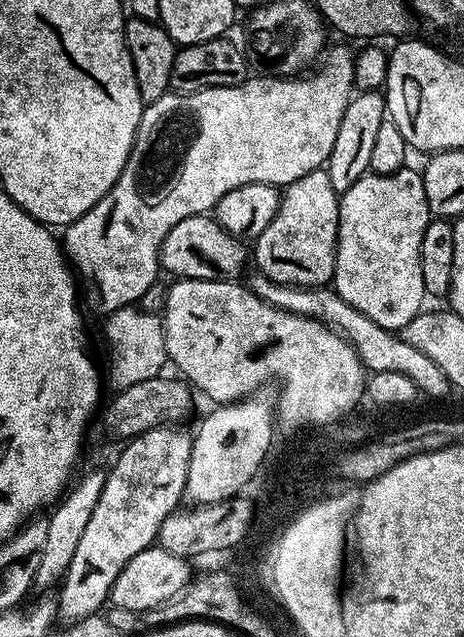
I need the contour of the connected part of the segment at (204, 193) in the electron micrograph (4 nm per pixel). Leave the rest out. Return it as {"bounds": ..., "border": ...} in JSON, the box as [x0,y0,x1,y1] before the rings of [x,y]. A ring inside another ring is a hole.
{"bounds":[62,73,354,315],"border":[[[316,73],[313,77],[304,75],[299,79],[275,75],[263,76],[249,76],[247,81],[238,83],[234,87],[210,87],[209,89],[199,89],[196,93],[169,91],[166,95],[162,95],[162,99],[144,106],[144,114],[138,123],[136,138],[132,144],[130,155],[126,159],[126,167],[122,167],[122,175],[118,175],[114,187],[110,187],[110,191],[97,205],[90,207],[90,211],[86,211],[86,215],[82,215],[75,223],[63,230],[64,237],[62,233],[64,256],[68,258],[68,263],[72,266],[75,276],[82,286],[82,297],[86,302],[89,314],[92,312],[109,315],[118,311],[119,308],[139,303],[142,295],[146,295],[146,291],[150,291],[151,285],[156,283],[161,276],[162,239],[166,239],[166,235],[170,235],[170,227],[182,223],[182,219],[190,219],[199,213],[211,214],[224,195],[229,194],[234,188],[246,187],[246,183],[266,183],[285,187],[294,183],[296,179],[309,175],[315,169],[327,166],[330,151],[334,151],[334,139],[338,139],[338,127],[342,124],[342,115],[346,111],[348,102],[354,96],[354,89],[349,78],[345,74],[343,77],[340,73]]]}

